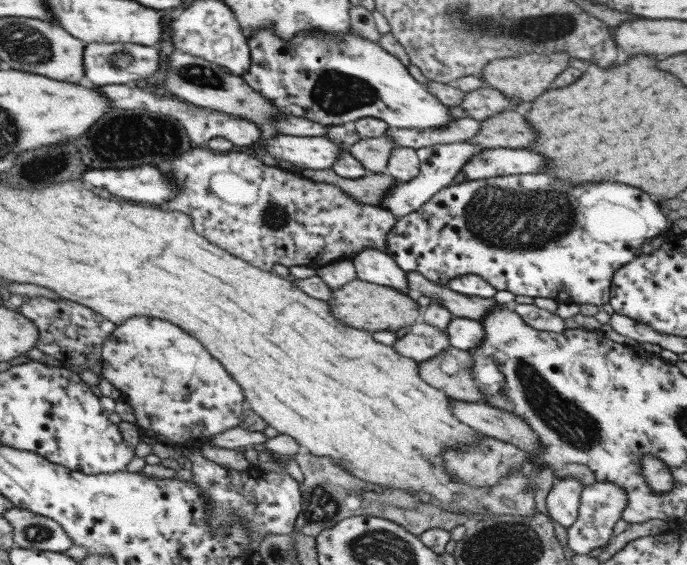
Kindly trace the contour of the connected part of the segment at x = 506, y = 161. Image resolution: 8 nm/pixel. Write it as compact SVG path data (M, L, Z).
M492 148L476 153L461 167L467 180L482 180L540 172L544 168L544 160L540 154L530 150Z

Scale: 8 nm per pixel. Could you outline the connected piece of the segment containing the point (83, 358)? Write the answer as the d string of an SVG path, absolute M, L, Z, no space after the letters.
M42 296L30 298L20 310L26 318L33 320L39 330L36 348L47 356L57 358L62 366L90 366L96 374L101 368L101 352L107 336L117 327L113 322L95 313L91 308L66 299L50 300Z

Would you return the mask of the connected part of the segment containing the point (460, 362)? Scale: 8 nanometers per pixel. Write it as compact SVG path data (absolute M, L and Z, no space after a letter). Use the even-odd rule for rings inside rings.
M448 347L434 358L419 363L420 379L424 380L429 386L444 392L450 399L458 402L476 402L484 404L484 395L480 393L472 373L474 361L467 350L456 347Z

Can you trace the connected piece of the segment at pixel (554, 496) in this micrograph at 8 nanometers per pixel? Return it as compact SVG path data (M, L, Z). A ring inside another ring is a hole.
M571 476L558 478L546 496L546 507L552 521L566 529L576 522L583 488L583 484Z

